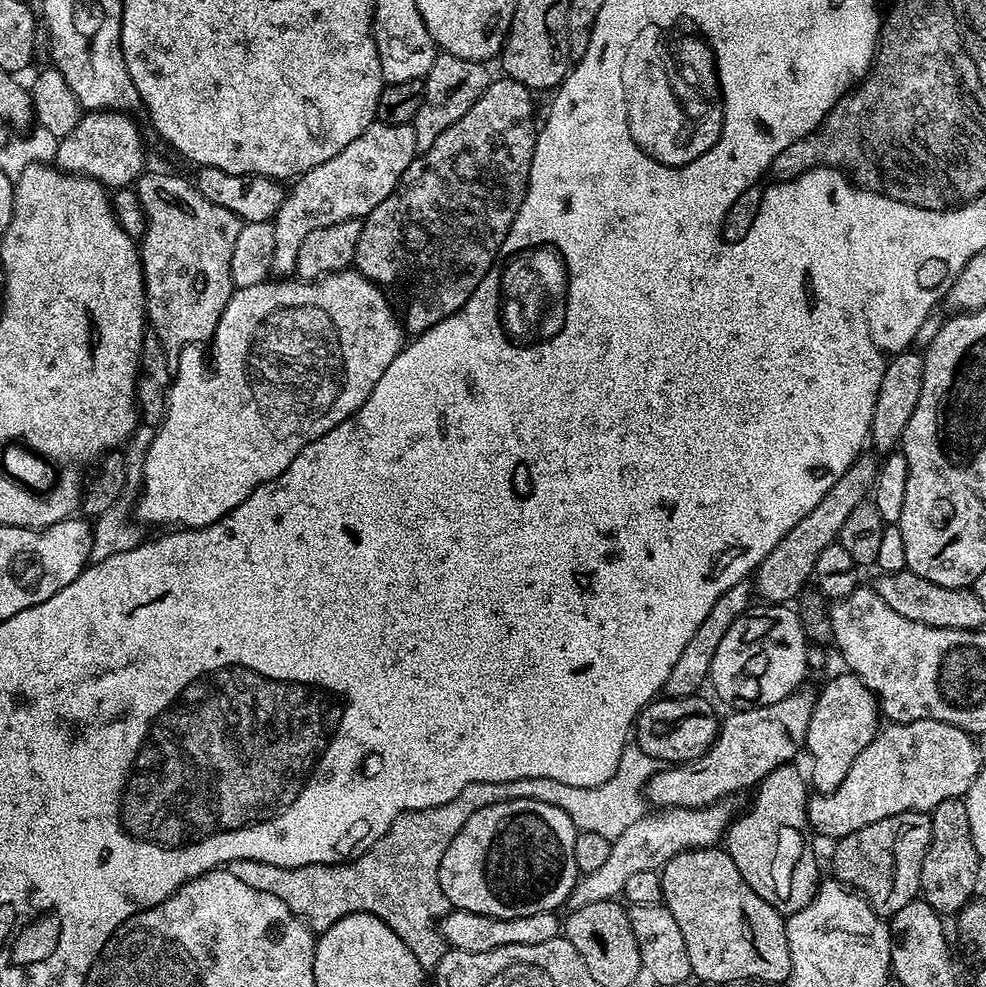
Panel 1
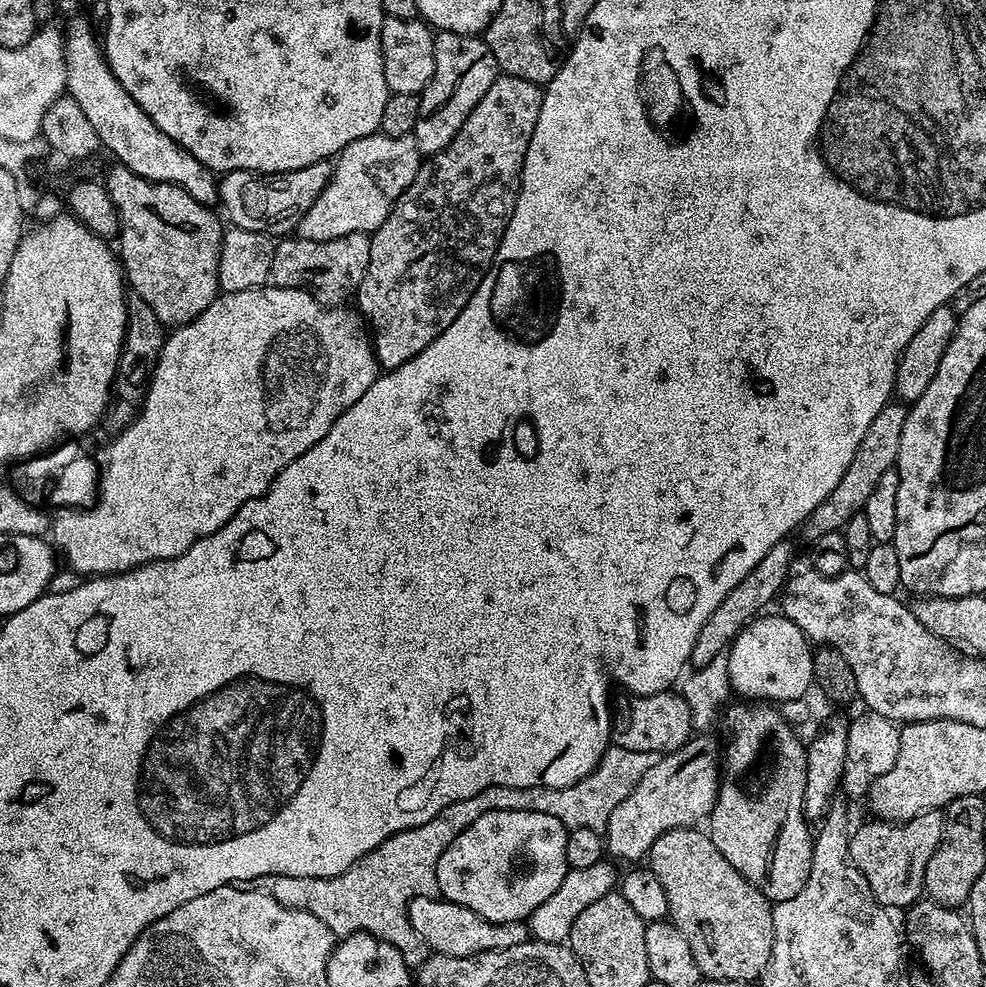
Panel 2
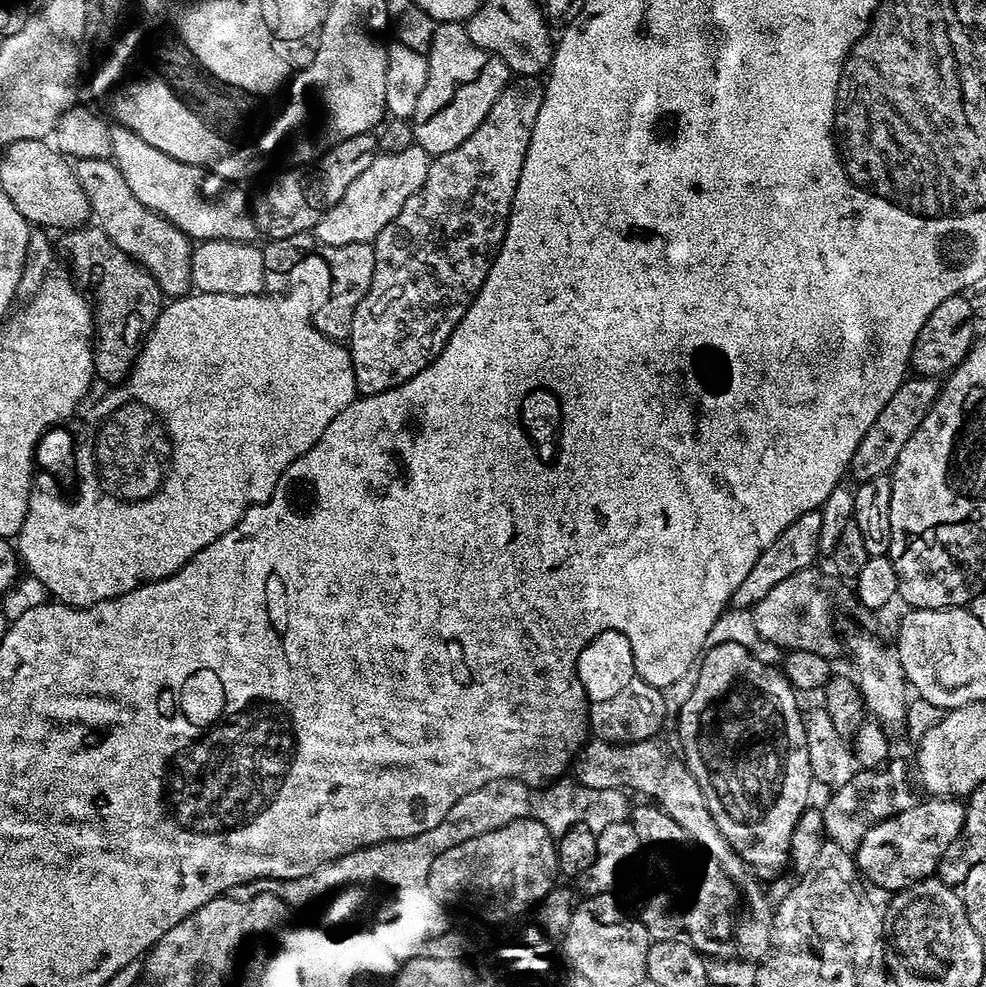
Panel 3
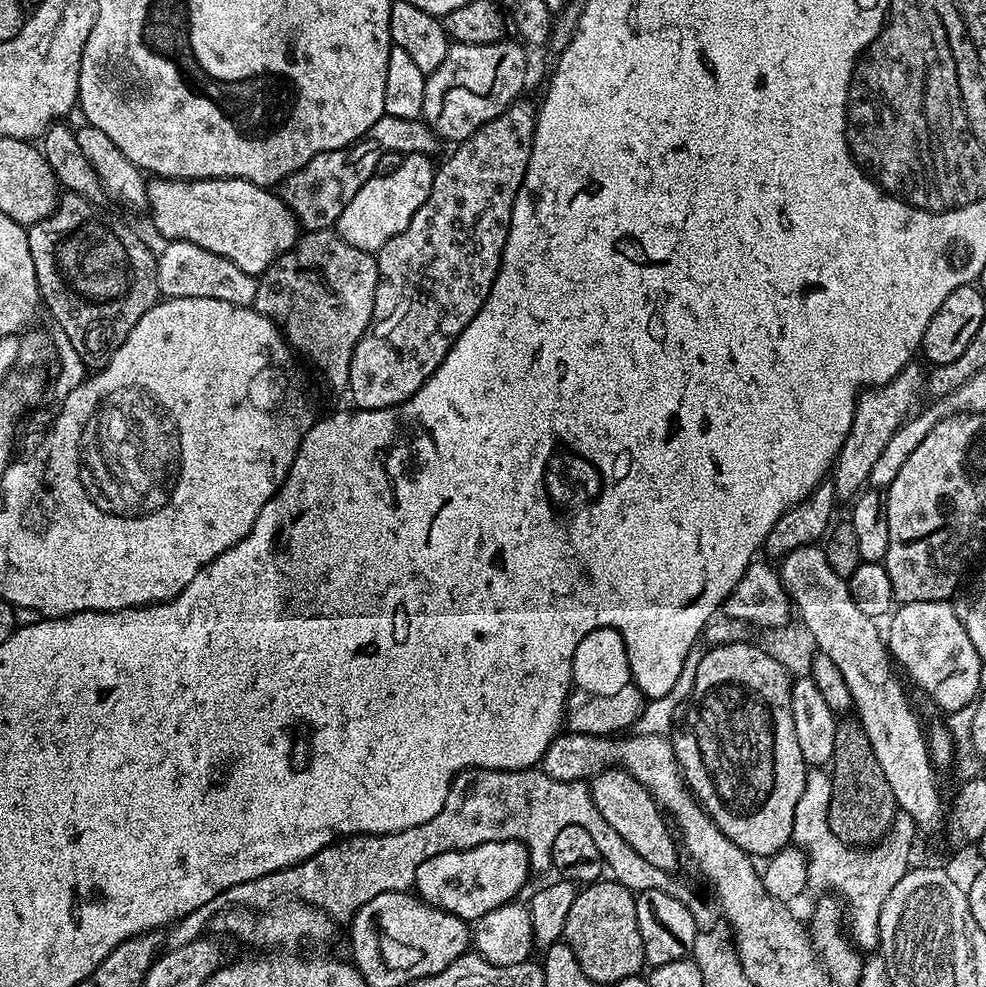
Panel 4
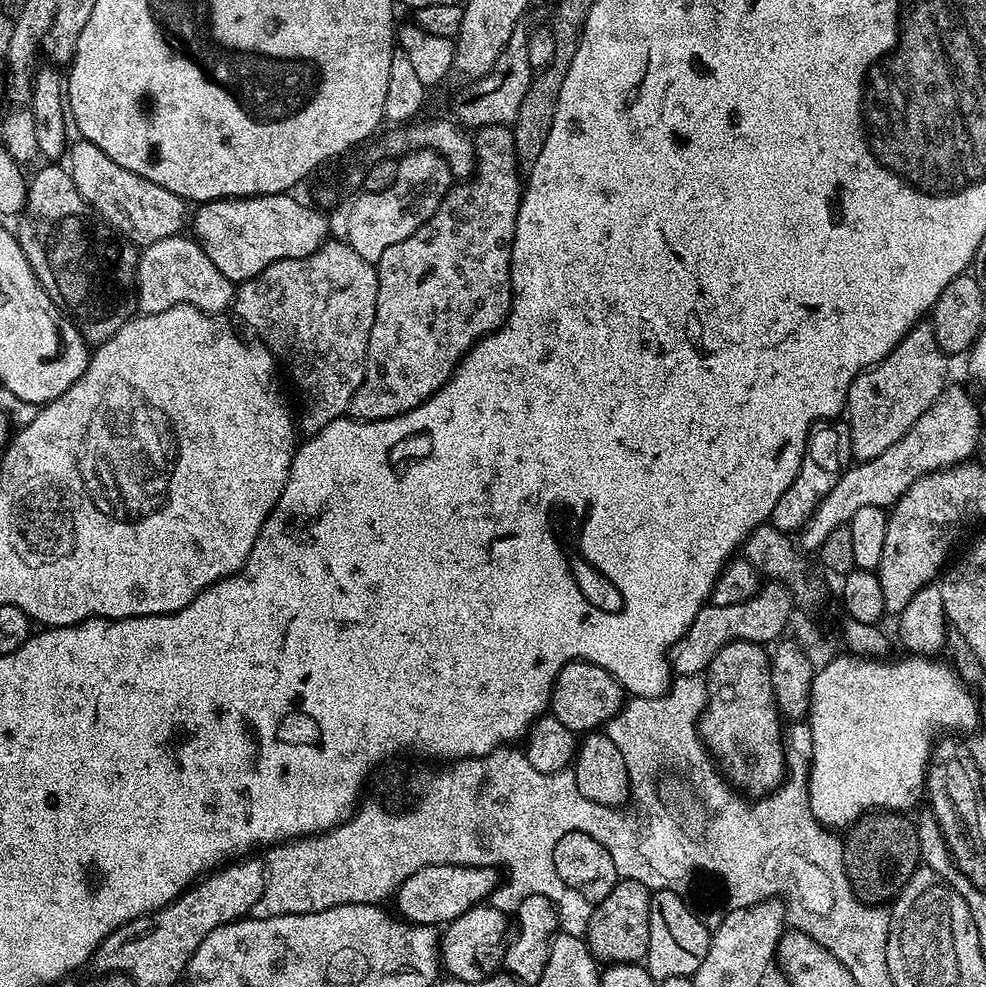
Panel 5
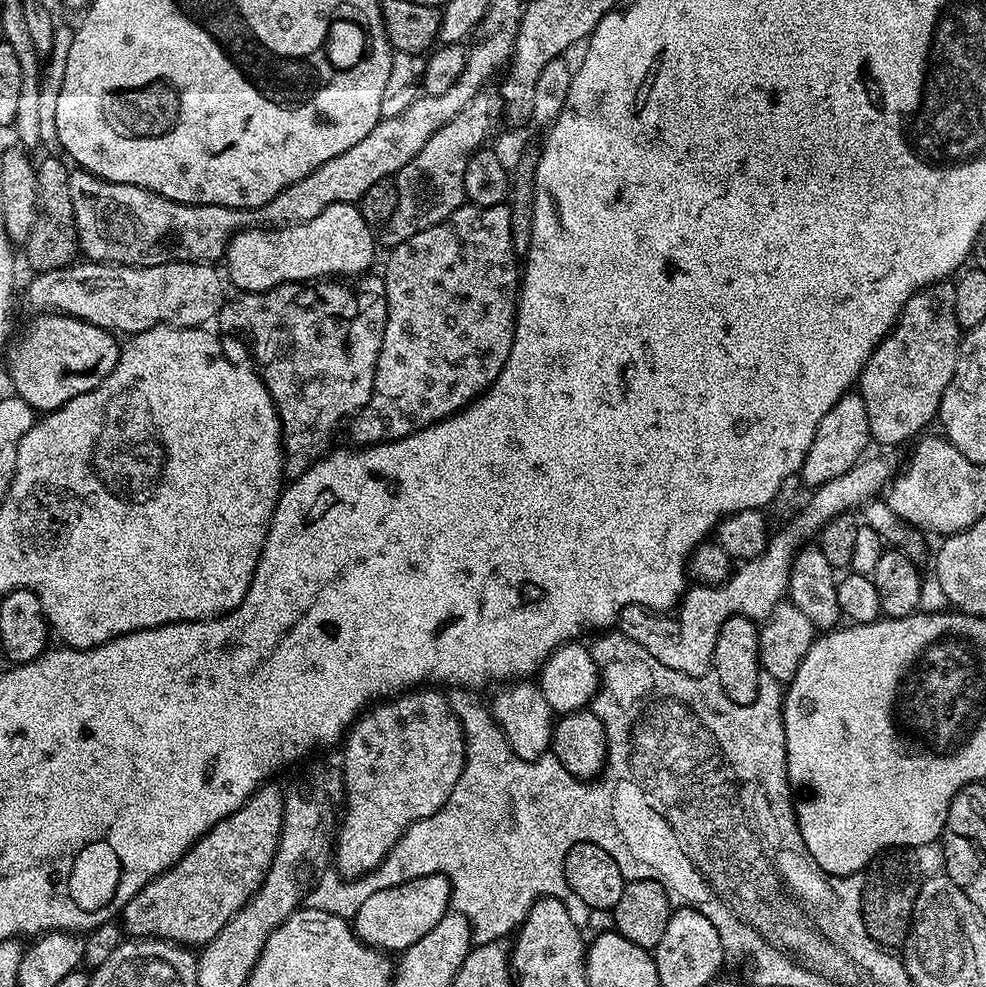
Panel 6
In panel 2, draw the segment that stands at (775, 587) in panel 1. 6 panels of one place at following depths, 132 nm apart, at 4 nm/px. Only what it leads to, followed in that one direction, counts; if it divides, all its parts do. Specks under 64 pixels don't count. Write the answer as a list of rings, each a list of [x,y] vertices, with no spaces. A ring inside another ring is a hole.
[[[890,402],[882,410],[878,410],[878,415],[874,422],[870,422],[870,427],[866,430],[866,438],[862,438],[862,446],[858,446],[858,451],[854,453],[854,459],[850,461],[850,466],[846,466],[846,474],[842,474],[842,482],[830,490],[826,502],[822,502],[808,515],[808,519],[802,525],[802,533],[808,542],[815,542],[822,534],[827,532],[839,532],[844,527],[844,523],[857,515],[866,506],[866,498],[870,498],[870,493],[874,486],[878,486],[878,478],[886,474],[896,463],[898,446],[902,442],[902,426],[906,426],[908,408],[900,402]]]

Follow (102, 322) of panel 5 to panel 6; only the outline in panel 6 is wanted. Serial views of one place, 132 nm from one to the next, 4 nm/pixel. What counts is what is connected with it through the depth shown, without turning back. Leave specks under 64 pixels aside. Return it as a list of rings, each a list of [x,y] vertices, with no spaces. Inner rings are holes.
[[[46,156],[43,157],[44,160],[41,162],[39,161],[37,163],[37,170],[36,170],[36,180],[38,185],[40,185],[40,202],[38,205],[38,213],[36,215],[35,220],[35,229],[31,232],[31,236],[28,239],[27,244],[24,246],[24,251],[26,251],[26,256],[30,263],[33,264],[34,267],[36,267],[35,271],[37,273],[41,272],[54,272],[58,270],[59,268],[67,268],[69,265],[73,263],[73,260],[77,257],[79,244],[77,242],[76,238],[76,224],[73,221],[73,202],[70,199],[70,186],[69,186],[69,174],[70,174],[70,168],[69,165],[58,156]]]

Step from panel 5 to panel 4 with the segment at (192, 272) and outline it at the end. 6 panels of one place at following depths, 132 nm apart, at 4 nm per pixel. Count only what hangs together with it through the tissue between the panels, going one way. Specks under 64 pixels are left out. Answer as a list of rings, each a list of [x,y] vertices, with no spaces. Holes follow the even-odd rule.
[[[170,240],[163,246],[165,248],[159,249],[156,258],[161,297],[170,300],[174,298],[218,298],[222,302],[230,302],[243,308],[255,305],[257,277],[246,274],[246,270],[238,270],[238,266],[234,266],[234,262],[230,262],[230,258],[210,254],[210,250],[202,250],[202,246],[194,246],[194,242],[185,240]]]

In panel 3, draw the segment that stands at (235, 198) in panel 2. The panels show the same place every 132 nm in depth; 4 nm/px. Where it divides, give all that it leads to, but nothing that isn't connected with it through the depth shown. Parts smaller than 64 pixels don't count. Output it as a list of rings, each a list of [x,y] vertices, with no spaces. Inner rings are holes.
[[[363,132],[354,138],[346,138],[342,142],[332,145],[326,152],[320,153],[311,162],[301,163],[299,166],[292,166],[289,172],[280,172],[273,180],[268,180],[256,192],[256,197],[251,197],[252,215],[256,218],[256,227],[261,233],[265,232],[268,240],[277,240],[278,238],[290,238],[299,232],[311,233],[316,227],[316,223],[346,194],[354,183],[354,178],[374,162],[378,155],[378,140],[372,132]]]

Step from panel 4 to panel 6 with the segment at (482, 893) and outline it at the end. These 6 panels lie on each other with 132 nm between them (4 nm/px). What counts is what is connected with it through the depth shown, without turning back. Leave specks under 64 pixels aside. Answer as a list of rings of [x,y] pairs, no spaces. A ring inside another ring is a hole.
[[[430,874],[390,886],[386,890],[374,890],[362,906],[358,906],[354,917],[354,931],[363,944],[378,948],[385,953],[403,954],[407,948],[414,946],[418,938],[430,934],[438,922],[447,916],[452,903],[452,887],[445,876]]]

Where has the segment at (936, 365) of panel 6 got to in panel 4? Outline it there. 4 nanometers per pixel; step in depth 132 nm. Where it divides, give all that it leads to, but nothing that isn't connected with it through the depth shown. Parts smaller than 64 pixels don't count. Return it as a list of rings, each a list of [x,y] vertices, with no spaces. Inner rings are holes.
[[[919,363],[908,364],[890,382],[880,384],[877,388],[863,389],[860,397],[856,399],[850,434],[846,434],[846,442],[842,442],[842,450],[837,454],[836,462],[830,469],[830,483],[836,491],[837,501],[850,502],[860,495],[868,484],[870,470],[874,470],[874,462],[878,462],[878,454],[886,450],[886,442],[894,438],[894,434],[917,407],[916,399],[922,396],[926,379],[925,365]]]

